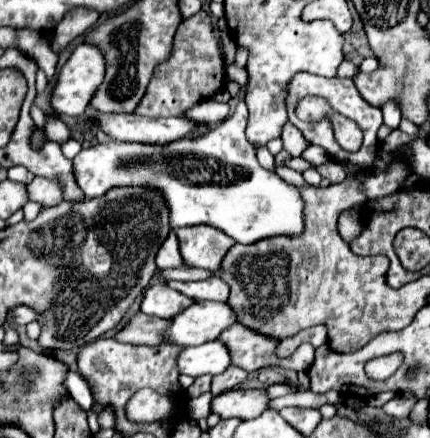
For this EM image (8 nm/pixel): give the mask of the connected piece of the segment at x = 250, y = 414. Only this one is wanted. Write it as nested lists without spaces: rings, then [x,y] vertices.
[[[233,388],[231,392],[223,392],[211,400],[211,412],[225,418],[255,418],[267,408],[267,392],[261,390],[247,390],[247,388]]]

